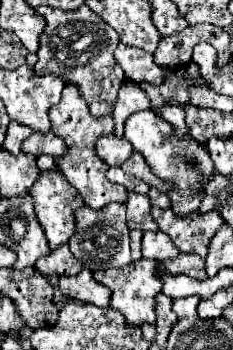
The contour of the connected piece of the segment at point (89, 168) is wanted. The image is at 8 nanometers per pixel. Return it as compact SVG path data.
M65 84L59 104L49 108L49 118L51 118L51 130L57 132L57 136L61 136L67 144L67 154L55 158L57 170L79 190L85 204L93 210L101 210L111 202L121 202L121 204L127 202L127 188L111 184L105 178L109 166L95 152L95 140L113 130L113 118L105 116L103 120L97 120L95 116L91 116L89 106L81 96L77 84Z

